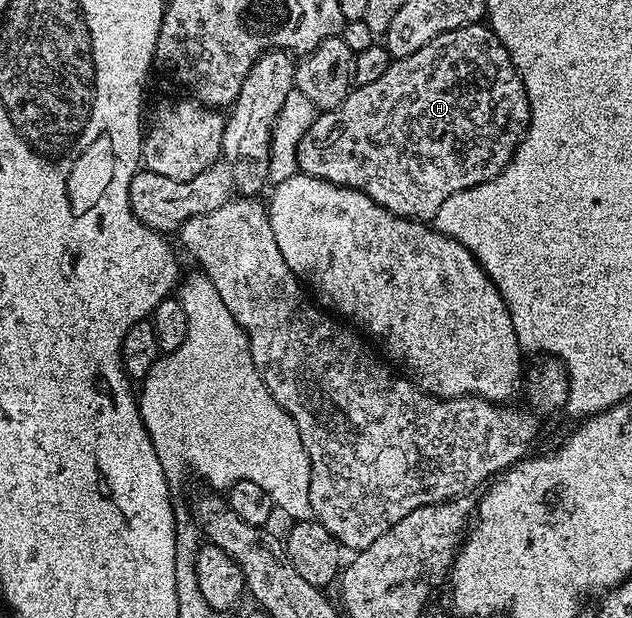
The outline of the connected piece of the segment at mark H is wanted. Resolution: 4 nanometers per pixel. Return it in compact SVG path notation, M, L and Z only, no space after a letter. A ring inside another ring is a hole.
M484 22L472 23L466 27L451 29L439 37L435 37L435 41L423 45L423 49L411 53L405 59L393 61L387 71L372 83L354 86L342 104L333 111L320 112L314 118L311 129L307 131L303 141L297 147L297 165L300 174L310 175L340 187L350 187L361 191L379 205L383 205L383 209L387 209L393 215L404 219L429 221L436 215L439 205L443 205L443 201L447 201L447 197L465 191L469 187L491 181L501 171L504 171L505 166L513 160L517 146L521 144L529 126L529 117L529 97L525 94L525 86L507 49L501 44L496 33Z

